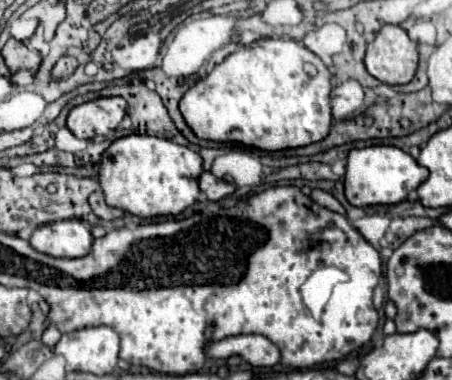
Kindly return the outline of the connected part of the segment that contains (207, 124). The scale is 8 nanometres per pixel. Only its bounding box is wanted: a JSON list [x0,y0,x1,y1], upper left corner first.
[180,38,332,152]

